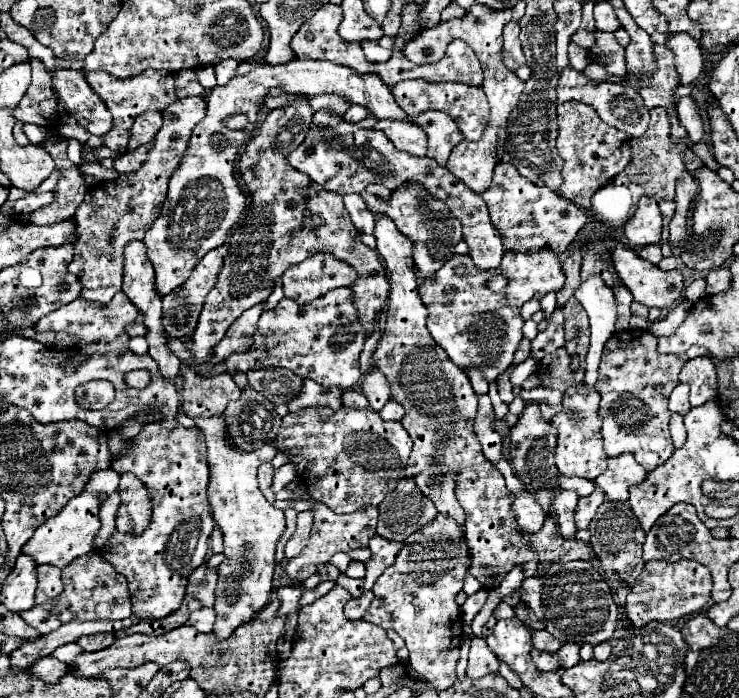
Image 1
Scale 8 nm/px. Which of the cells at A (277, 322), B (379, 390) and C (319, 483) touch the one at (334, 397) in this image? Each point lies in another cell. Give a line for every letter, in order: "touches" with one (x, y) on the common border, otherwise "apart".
A: touches (323, 385)
B: apart
C: touches (316, 407)

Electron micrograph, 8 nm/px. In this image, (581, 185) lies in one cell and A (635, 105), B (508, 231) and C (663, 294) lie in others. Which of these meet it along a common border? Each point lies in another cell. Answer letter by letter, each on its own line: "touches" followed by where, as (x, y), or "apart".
A: touches (598, 115)
B: touches (572, 202)
C: apart

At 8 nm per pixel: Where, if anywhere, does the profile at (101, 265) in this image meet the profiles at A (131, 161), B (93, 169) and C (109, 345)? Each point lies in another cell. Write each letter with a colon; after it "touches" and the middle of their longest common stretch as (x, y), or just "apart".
A: touches (137, 168)
B: touches (109, 181)
C: touches (98, 302)

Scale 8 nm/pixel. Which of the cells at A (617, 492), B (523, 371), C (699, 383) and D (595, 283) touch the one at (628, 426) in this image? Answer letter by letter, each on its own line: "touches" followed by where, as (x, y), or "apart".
A: touches (634, 459)
B: apart
C: touches (680, 371)
D: touches (600, 357)

